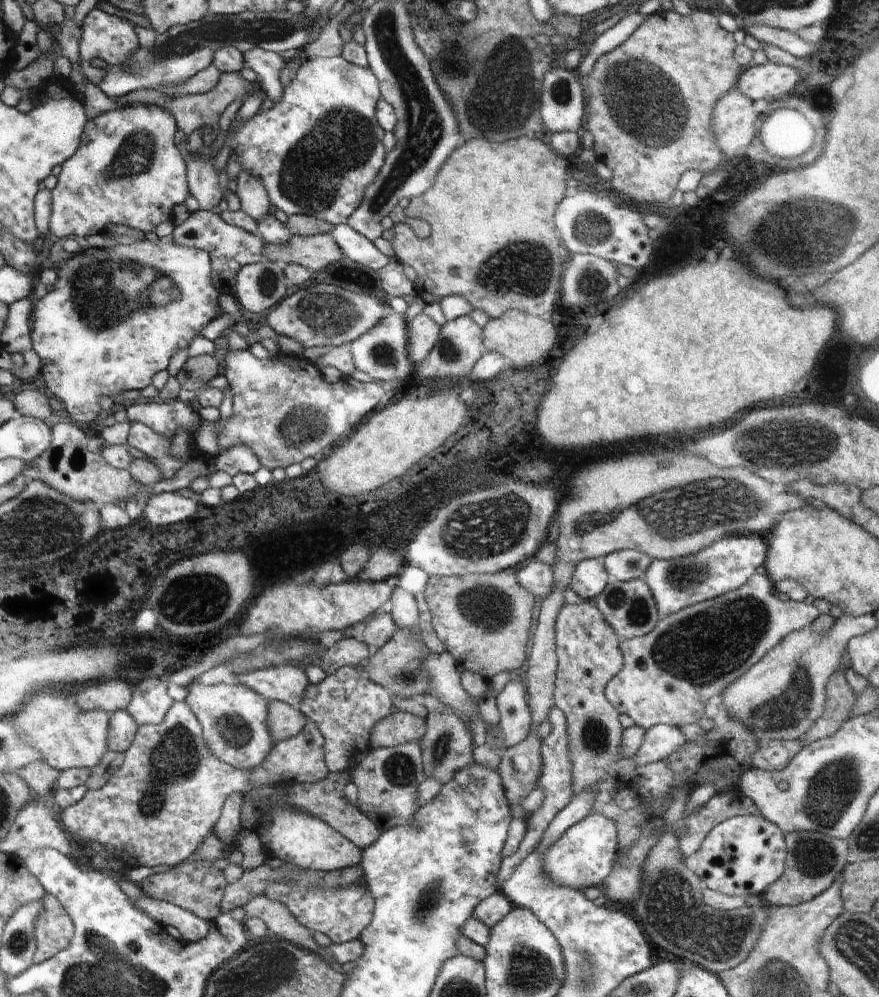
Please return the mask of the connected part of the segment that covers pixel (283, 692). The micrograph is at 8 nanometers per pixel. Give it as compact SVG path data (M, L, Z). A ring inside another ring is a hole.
M280 663L237 674L237 679L249 689L271 701L298 706L309 685L305 670L292 664Z

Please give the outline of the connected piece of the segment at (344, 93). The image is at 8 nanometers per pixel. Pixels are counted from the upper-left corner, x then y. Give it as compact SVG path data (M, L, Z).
M342 55L334 57L310 57L297 70L296 78L294 78L290 86L283 88L283 91L282 100L278 104L275 104L267 112L258 112L258 114L238 130L231 155L234 153L239 155L241 170L246 169L249 173L254 173L261 178L261 181L268 191L269 201L271 204L274 204L278 210L282 210L288 217L290 215L313 216L314 218L332 223L335 227L330 234L338 243L339 249L343 252L344 257L347 256L354 260L354 262L363 264L368 268L372 268L372 270L380 270L380 268L388 264L389 257L383 255L382 252L374 246L372 241L361 237L358 232L346 224L346 220L351 215L351 212L354 212L354 209L361 203L364 189L375 179L378 171L382 168L387 153L384 149L384 145L382 145L382 138L385 130L378 124L376 118L376 105L381 99L379 82L376 75L372 72L370 67L348 62Z

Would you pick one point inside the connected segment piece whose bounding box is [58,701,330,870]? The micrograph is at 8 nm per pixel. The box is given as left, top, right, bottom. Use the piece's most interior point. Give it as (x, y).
(159, 806)

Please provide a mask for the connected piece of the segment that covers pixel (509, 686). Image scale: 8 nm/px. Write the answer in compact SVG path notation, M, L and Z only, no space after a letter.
M522 679L507 683L502 689L502 692L496 696L496 704L499 710L498 724L500 725L501 731L505 734L507 748L517 745L529 735L533 724L533 716L529 707L529 696Z

